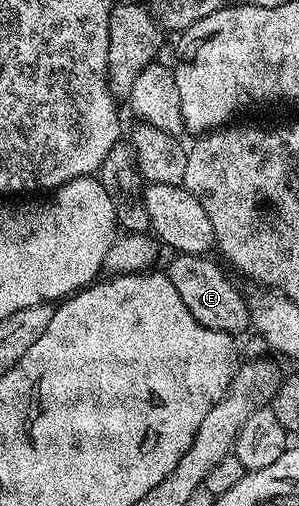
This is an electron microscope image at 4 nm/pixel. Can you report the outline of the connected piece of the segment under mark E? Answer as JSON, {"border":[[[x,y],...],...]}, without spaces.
{"border":[[[176,253],[173,261],[166,266],[170,283],[178,290],[178,299],[186,303],[186,311],[202,323],[202,327],[210,327],[214,331],[241,335],[250,329],[250,305],[236,285],[215,265],[208,255],[198,253]]]}

